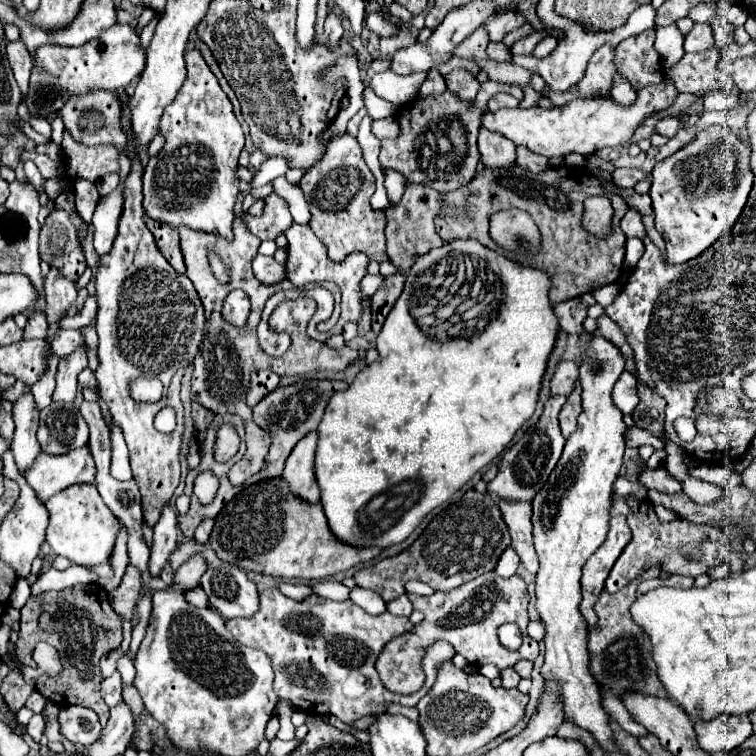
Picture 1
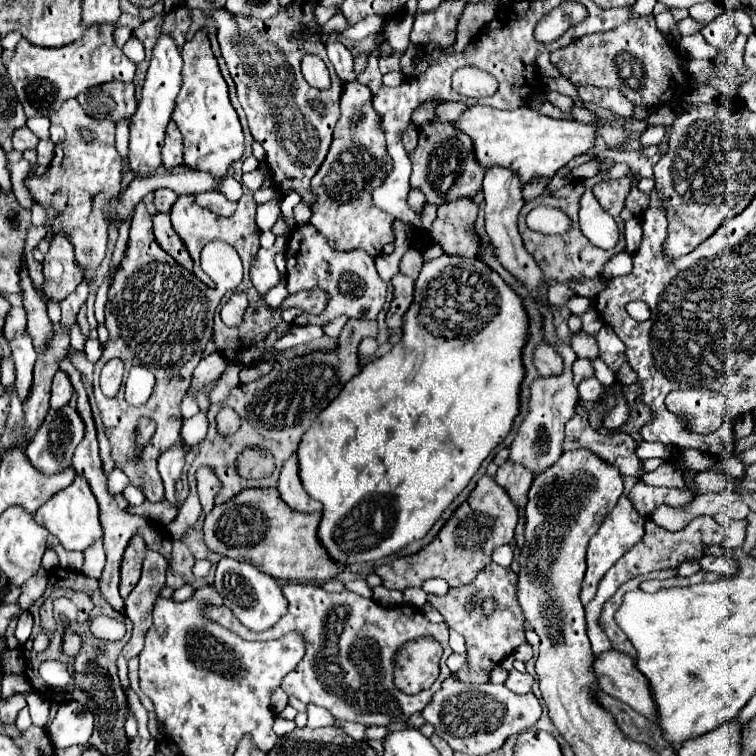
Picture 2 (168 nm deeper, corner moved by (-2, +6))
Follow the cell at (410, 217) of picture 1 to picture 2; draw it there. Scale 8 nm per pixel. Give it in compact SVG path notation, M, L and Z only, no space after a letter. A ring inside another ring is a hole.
M462 198L446 202L438 208L438 216L432 224L432 232L422 236L424 244L440 244L448 254L462 258L480 256L480 238L476 236L478 204Z

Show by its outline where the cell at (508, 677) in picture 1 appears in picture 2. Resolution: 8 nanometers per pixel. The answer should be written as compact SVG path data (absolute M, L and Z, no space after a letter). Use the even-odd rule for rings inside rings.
M512 670L506 680L506 686L516 694L528 694L528 692L532 692L532 682L534 682L534 678L530 674Z

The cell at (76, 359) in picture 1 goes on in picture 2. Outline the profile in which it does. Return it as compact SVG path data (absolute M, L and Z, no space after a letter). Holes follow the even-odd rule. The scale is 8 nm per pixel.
M56 372L54 374L52 392L50 394L52 394L50 408L54 408L54 410L60 410L60 408L64 408L70 402L74 390L72 390L72 384L70 384L70 378L68 378L66 372Z

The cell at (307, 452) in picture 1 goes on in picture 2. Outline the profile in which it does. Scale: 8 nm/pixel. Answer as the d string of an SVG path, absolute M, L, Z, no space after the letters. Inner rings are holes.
M292 454L282 470L280 470L280 478L278 478L278 492L282 496L282 500L294 510L294 512L322 512L322 504L318 504L316 500L310 500L310 496L306 494L306 490L302 488L302 482L298 478L298 462L296 462L296 454Z

